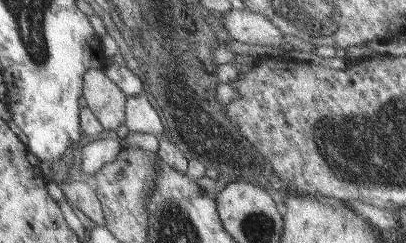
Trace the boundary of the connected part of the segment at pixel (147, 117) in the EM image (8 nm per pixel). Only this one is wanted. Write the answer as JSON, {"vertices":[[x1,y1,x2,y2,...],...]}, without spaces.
{"vertices":[[146,94,128,98,126,127,130,132,139,134,151,134,151,136,163,134,161,120,146,100]]}

